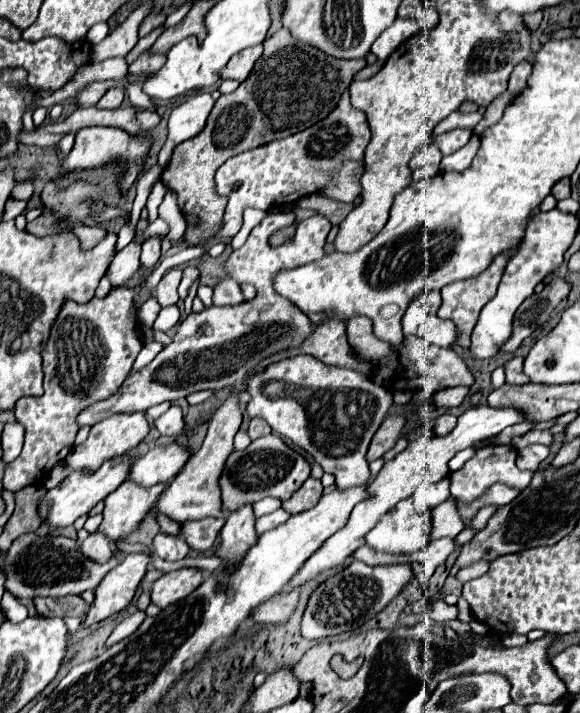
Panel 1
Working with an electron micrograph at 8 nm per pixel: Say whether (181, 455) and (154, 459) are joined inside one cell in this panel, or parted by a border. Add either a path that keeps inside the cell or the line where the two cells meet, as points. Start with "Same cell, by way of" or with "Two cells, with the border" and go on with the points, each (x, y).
Same cell, by way of (168, 459)

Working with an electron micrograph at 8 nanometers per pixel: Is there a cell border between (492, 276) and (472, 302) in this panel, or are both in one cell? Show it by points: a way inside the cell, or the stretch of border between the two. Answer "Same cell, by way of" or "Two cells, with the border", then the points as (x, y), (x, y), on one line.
Same cell, by way of (482, 290)

